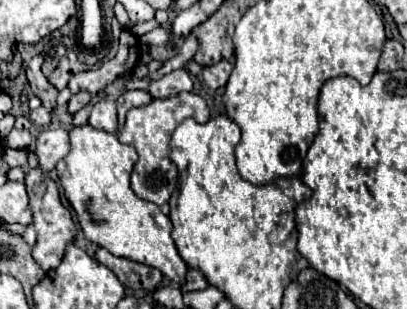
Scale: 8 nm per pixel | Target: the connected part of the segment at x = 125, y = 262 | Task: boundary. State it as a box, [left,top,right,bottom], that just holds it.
[95,247,163,293]

